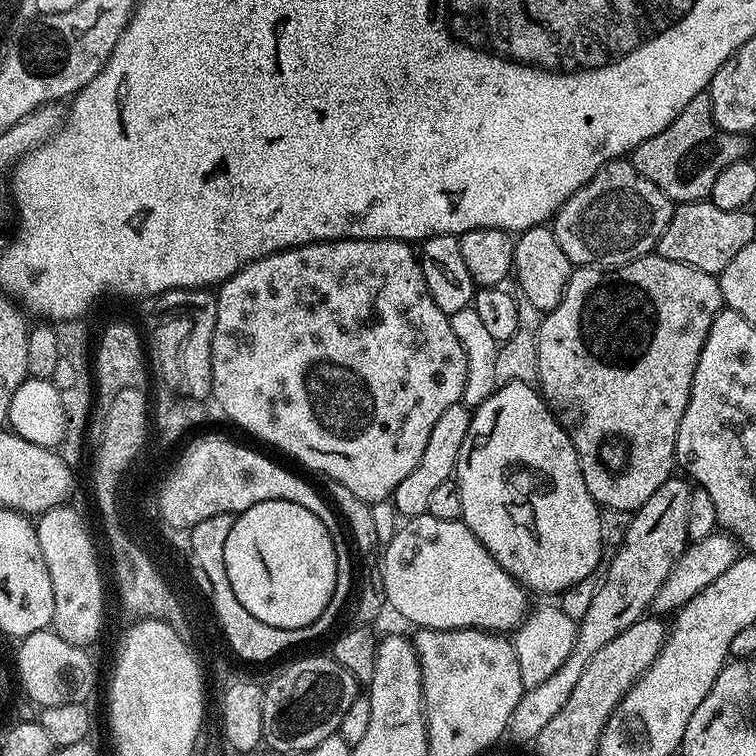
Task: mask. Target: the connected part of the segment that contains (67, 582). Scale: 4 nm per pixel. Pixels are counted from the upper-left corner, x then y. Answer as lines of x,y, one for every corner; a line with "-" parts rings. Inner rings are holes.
69,506
49,508
39,513
35,521
38,546
46,562
46,570
54,586
54,612
51,631
66,638
66,642
89,646
104,628
104,584
96,565
96,548
84,520

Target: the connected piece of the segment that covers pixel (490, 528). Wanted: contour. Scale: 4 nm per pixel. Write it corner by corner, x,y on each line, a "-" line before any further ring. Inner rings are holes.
502,384
492,392
485,401
474,408
470,430
466,430
466,438
462,442
462,450
458,450
458,462
454,479
458,490
462,490
462,519
467,528
486,546
486,550
509,574
524,585
529,593
564,592
575,584
580,584
600,564
600,555
604,552
604,528
600,525
602,509
596,499
586,490
586,482
582,478
582,470
578,462
578,454
566,434
566,430
556,420
556,415
548,408
543,395
532,384

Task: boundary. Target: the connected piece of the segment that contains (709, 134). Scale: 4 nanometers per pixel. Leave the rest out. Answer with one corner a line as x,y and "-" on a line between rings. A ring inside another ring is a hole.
705,91
698,94
698,98
690,98
682,114
678,114
662,134
654,134
654,138
646,138
646,142
638,145
630,153
630,159
638,174
650,178
669,200
688,204
691,200
709,199
718,174
722,174
726,166
745,159
744,140
741,133
724,132
716,125
712,117
712,97

